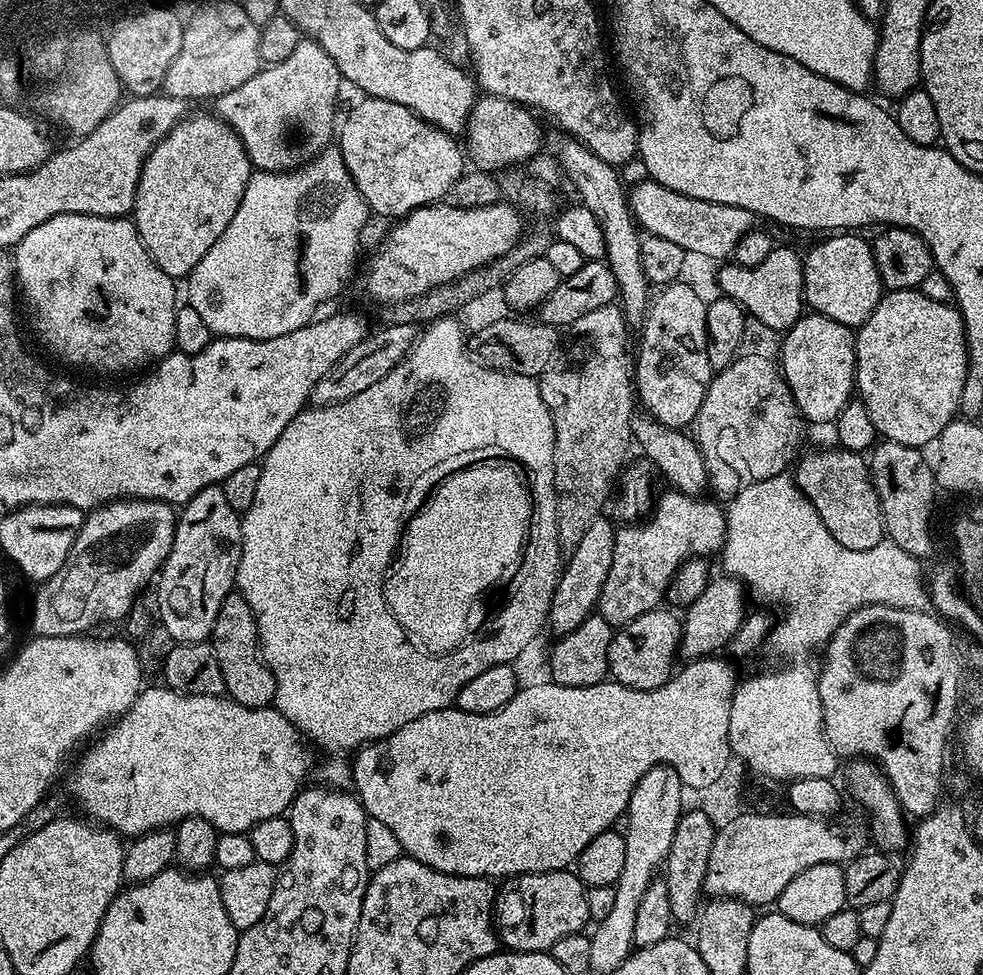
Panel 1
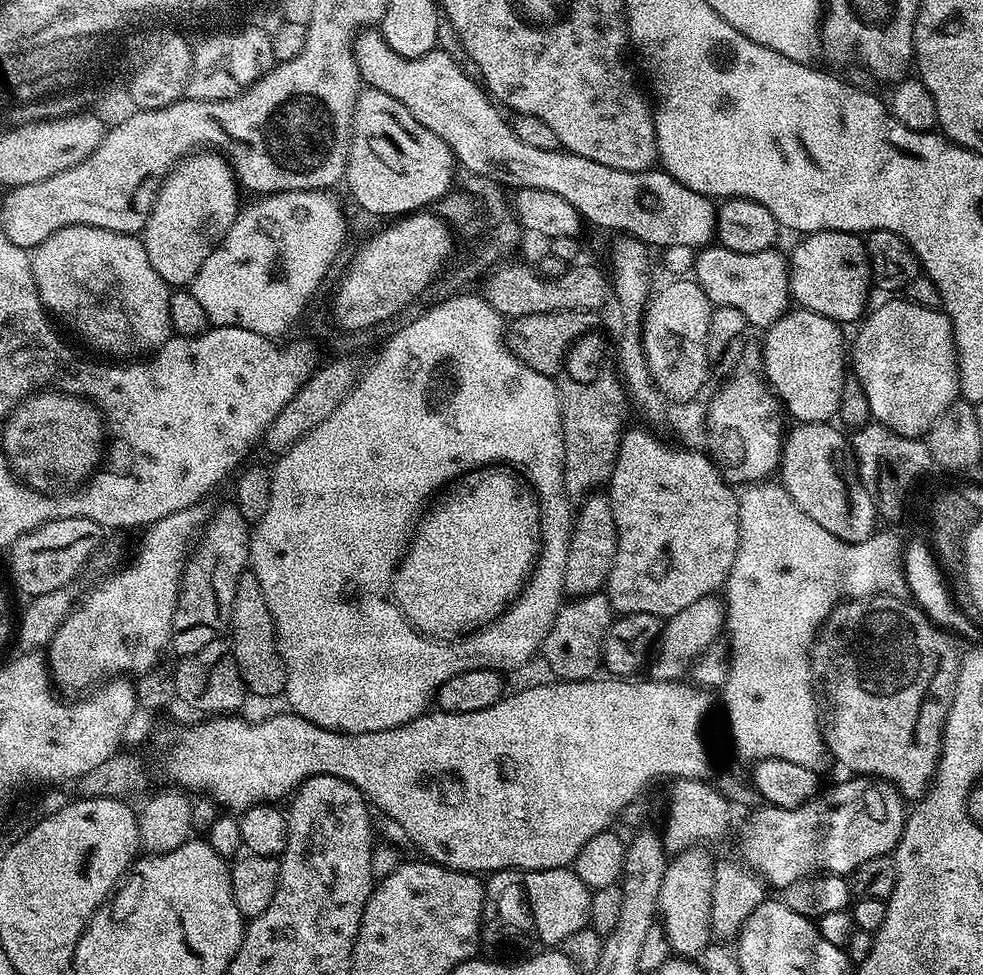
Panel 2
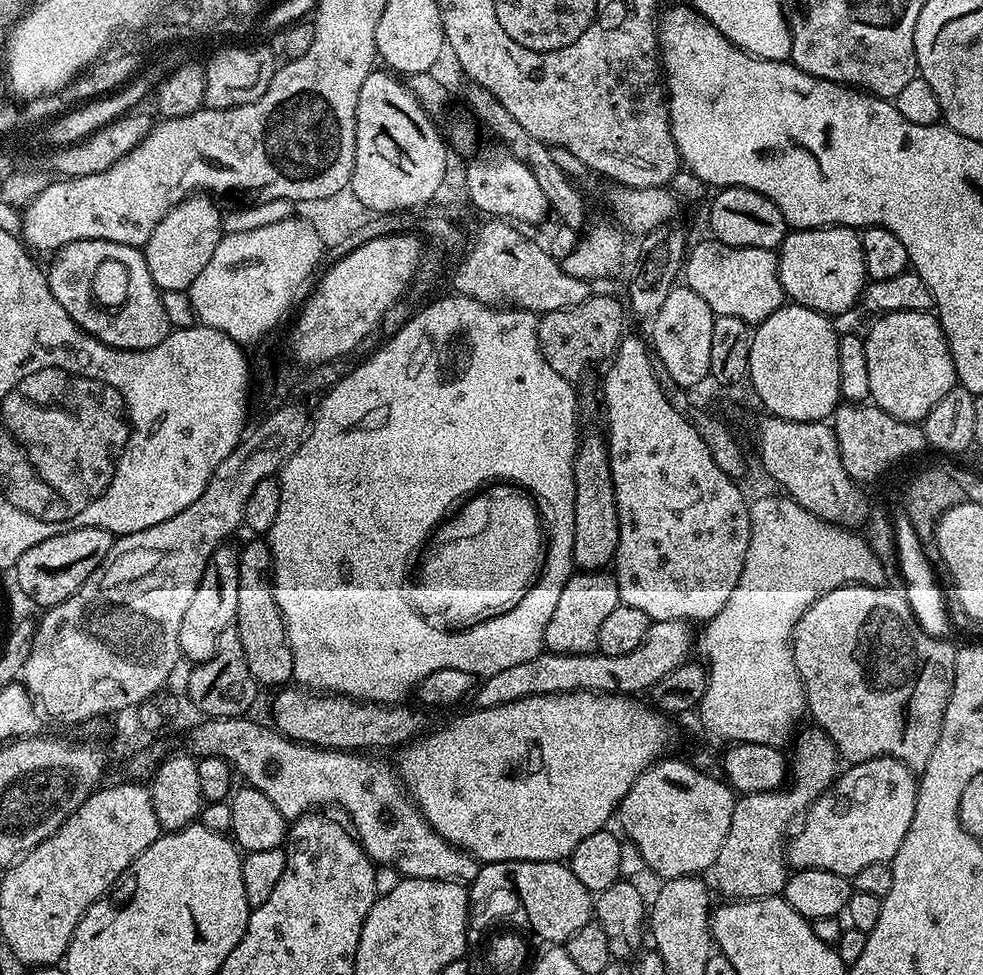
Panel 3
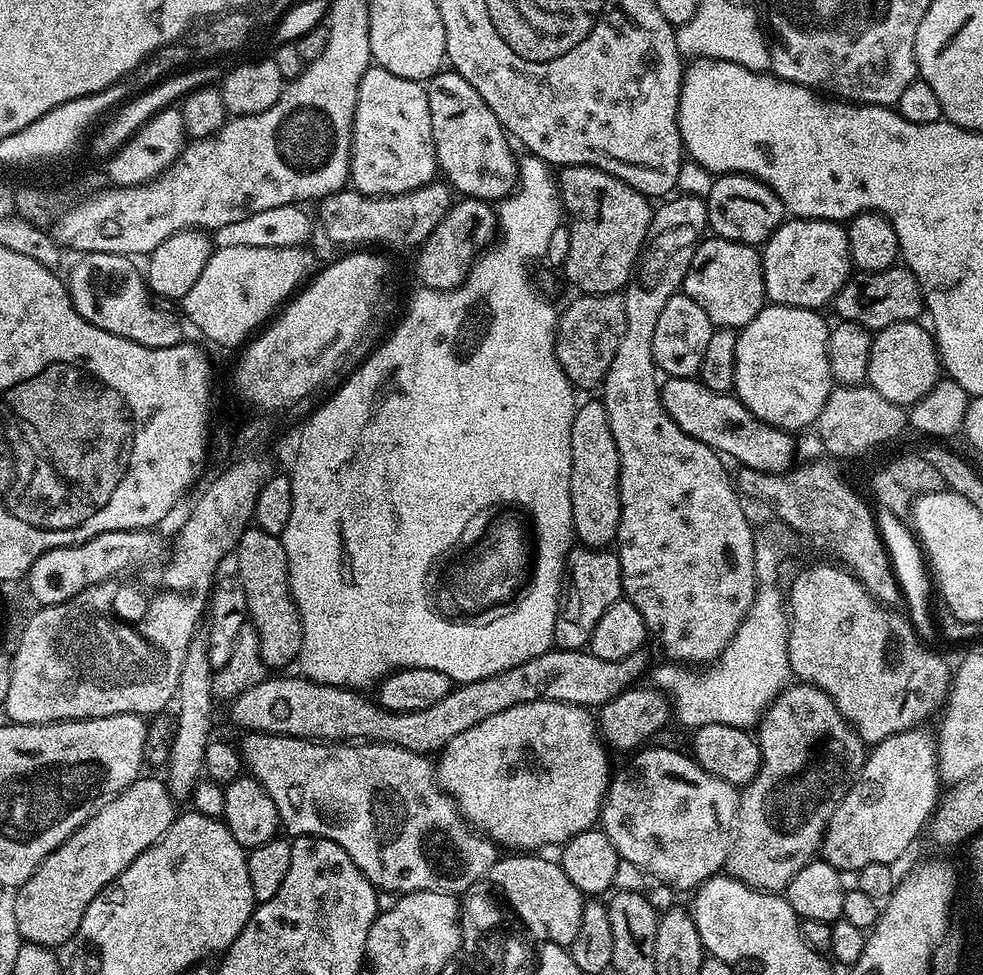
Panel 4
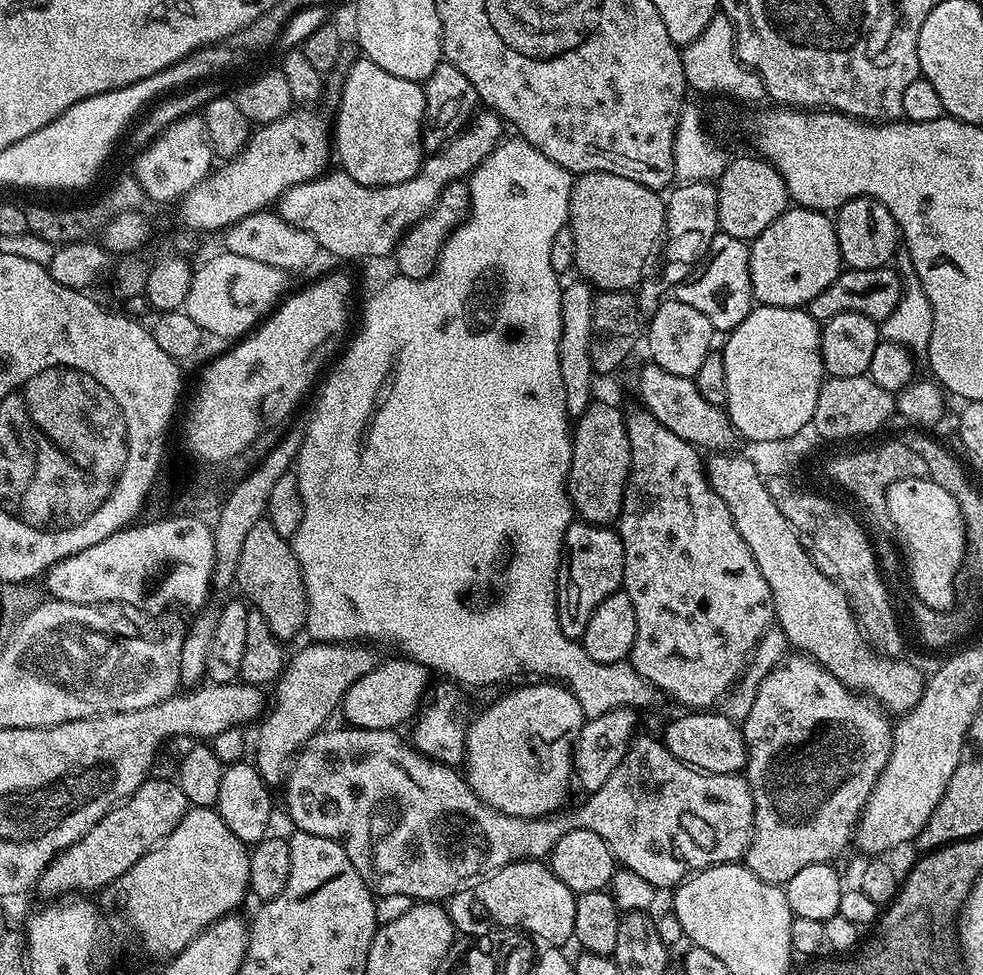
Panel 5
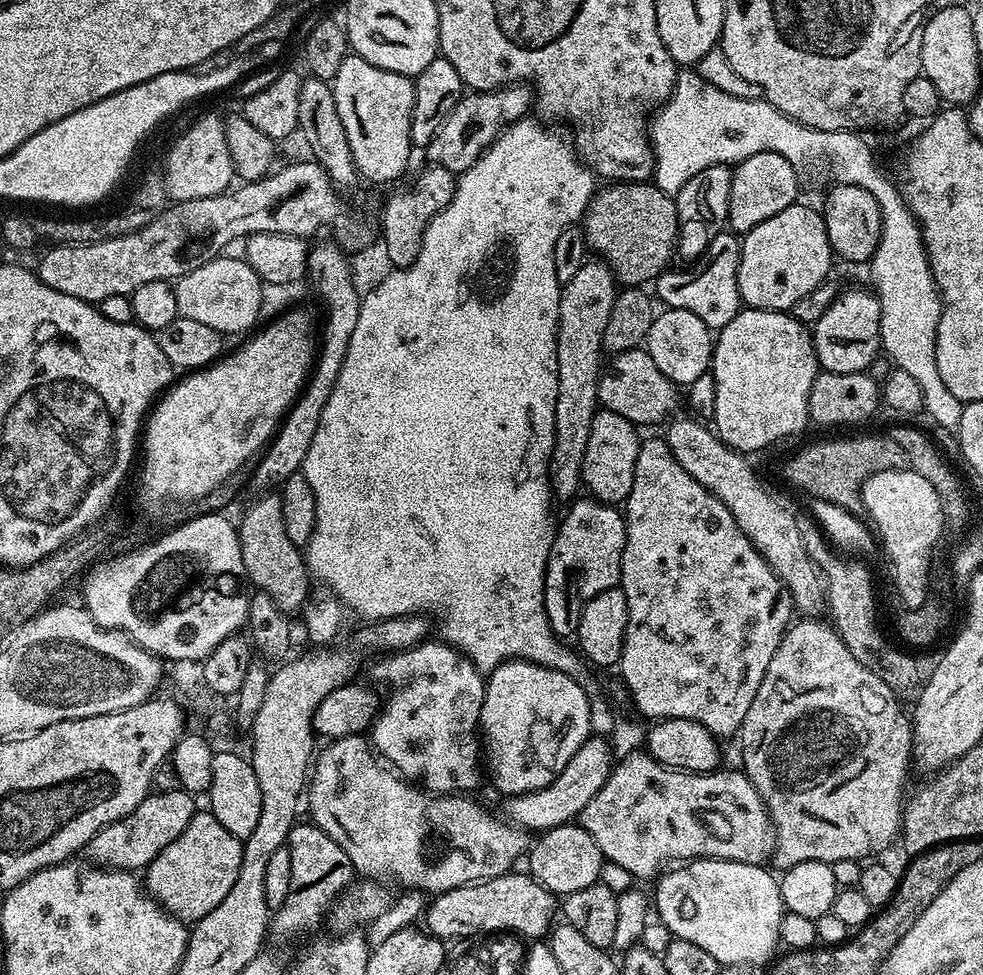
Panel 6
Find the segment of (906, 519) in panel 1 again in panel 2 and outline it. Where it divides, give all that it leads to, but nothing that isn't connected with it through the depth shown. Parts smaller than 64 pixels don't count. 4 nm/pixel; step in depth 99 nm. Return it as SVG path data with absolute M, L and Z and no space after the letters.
M869 422L862 427L855 429L851 433L850 443L852 446L852 456L856 460L856 469L860 475L862 486L872 495L872 500L876 503L876 510L881 521L900 520L904 516L904 491L923 474L927 468L933 467L932 455L928 449L928 441L915 436L903 436L886 426Z

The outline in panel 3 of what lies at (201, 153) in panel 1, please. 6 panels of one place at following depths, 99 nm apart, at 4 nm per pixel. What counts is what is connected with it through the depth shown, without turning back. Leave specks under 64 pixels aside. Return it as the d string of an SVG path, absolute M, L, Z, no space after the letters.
M206 194L190 195L181 204L175 204L166 214L166 218L162 218L158 226L154 226L154 234L150 234L142 251L146 258L146 266L150 270L150 278L154 278L161 292L170 290L187 292L194 278L202 274L206 262L210 262L210 257L214 255L214 246L218 246L222 235L222 212L221 209L216 209L215 203L217 204L217 201Z

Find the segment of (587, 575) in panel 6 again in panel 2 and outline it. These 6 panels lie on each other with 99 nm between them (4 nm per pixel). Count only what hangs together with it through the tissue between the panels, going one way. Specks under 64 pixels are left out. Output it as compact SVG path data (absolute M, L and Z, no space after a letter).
M603 591L561 603L542 645L542 657L553 672L553 677L562 680L593 679L599 673L596 671L601 671L604 639L613 619L612 603Z

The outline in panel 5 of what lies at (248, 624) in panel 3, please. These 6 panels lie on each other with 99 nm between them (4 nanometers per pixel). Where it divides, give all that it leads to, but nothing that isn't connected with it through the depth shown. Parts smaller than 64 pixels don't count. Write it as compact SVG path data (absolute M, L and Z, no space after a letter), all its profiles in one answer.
M258 523L254 530L250 530L250 534L246 534L246 542L242 542L242 558L238 558L236 584L244 591L243 599L255 611L260 612L262 618L266 618L266 626L270 626L270 630L281 642L289 642L288 640L294 639L299 632L305 631L308 623L308 595L304 589L304 575L291 543L285 536L278 534L278 530L274 530L272 524Z

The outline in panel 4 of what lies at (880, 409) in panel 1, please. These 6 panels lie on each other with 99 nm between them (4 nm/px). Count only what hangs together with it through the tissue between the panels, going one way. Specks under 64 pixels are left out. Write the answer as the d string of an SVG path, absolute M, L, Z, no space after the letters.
M915 320L898 322L894 326L886 326L872 337L867 383L878 390L878 394L882 394L886 402L905 406L917 404L942 379L936 341L933 333L922 325L923 323Z

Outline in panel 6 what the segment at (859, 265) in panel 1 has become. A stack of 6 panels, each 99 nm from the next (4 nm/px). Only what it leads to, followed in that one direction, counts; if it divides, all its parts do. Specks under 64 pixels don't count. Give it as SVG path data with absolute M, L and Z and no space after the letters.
M797 202L786 206L774 218L766 218L766 222L758 222L754 230L743 233L740 240L740 261L738 262L738 290L740 299L747 307L764 308L768 312L790 310L798 298L810 294L819 284L829 279L828 271L832 268L834 253L824 225L824 217L808 204Z

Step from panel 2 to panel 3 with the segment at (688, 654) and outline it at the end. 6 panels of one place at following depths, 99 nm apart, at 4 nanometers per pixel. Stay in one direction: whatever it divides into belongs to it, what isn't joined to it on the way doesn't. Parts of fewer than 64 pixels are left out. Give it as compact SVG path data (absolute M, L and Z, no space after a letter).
M684 620L651 621L646 637L638 644L637 649L626 655L608 656L591 652L578 656L547 650L539 652L526 662L518 662L518 666L509 666L507 670L498 670L498 674L483 677L474 692L475 707L506 706L522 698L577 690L605 695L640 694L636 692L652 689L677 667L687 663L692 646L691 628L693 627Z

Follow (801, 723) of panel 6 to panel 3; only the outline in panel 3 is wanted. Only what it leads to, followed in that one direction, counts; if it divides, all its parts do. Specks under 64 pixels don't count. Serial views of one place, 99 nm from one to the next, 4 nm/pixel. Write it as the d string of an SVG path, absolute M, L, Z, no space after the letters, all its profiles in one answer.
M815 726L803 728L799 729L796 745L792 754L790 752L788 779L784 787L775 788L773 792L741 795L734 806L734 814L730 814L730 830L726 842L722 842L722 850L718 850L714 865L716 884L729 901L743 902L783 893L790 875L786 863L786 837L793 827L792 819L803 817L808 807L831 788L842 771L840 751L830 737Z

